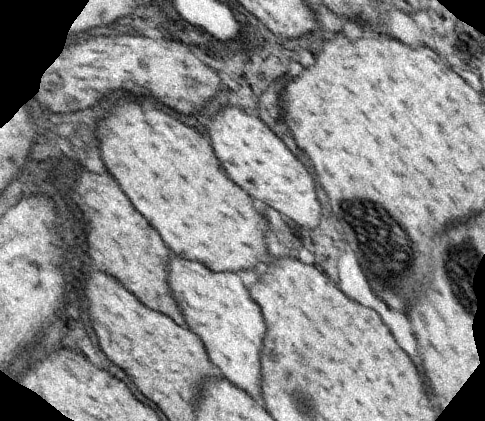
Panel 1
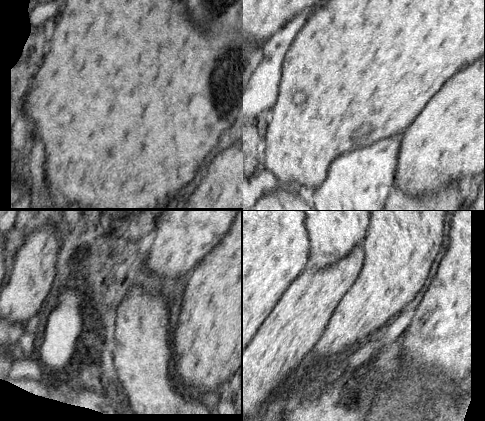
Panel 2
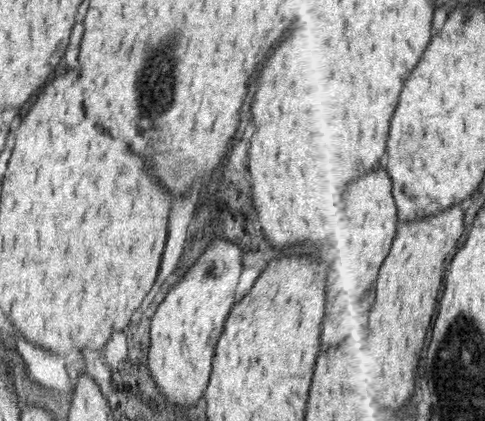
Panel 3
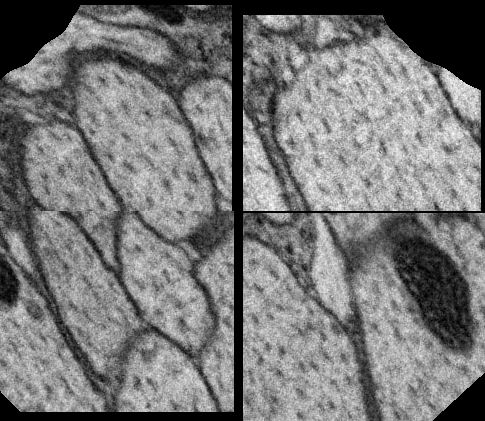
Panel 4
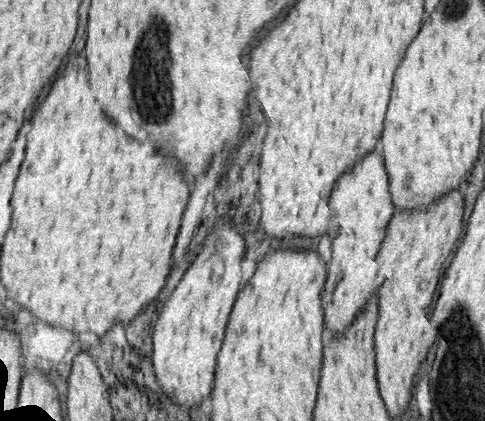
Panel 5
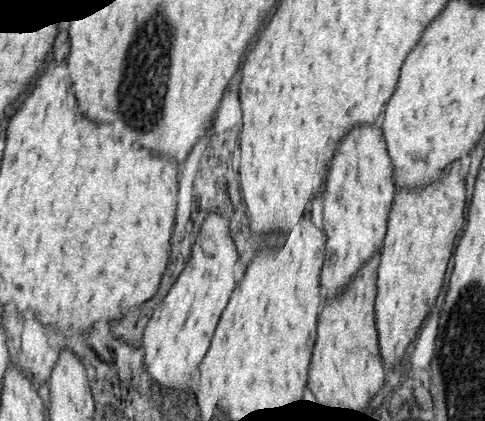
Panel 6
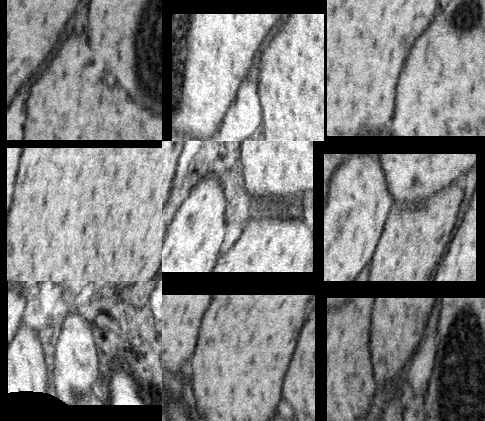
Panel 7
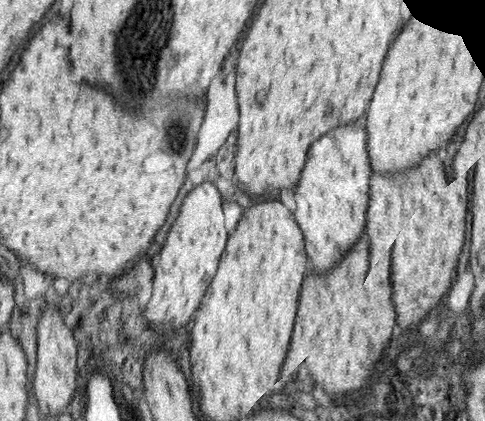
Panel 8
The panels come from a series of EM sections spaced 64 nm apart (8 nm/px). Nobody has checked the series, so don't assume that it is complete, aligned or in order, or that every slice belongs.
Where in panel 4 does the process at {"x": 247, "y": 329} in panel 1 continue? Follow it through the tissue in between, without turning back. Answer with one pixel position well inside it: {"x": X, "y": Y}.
{"x": 156, "y": 276}

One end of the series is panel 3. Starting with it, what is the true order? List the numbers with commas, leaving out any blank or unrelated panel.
3, 5, 6, 7, 4, 8, 2, 1

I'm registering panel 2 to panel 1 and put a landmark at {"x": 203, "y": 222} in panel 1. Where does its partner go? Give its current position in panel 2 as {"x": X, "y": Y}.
{"x": 268, "y": 237}

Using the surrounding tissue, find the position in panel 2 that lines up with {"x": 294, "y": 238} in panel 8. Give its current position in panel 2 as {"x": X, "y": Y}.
{"x": 302, "y": 245}

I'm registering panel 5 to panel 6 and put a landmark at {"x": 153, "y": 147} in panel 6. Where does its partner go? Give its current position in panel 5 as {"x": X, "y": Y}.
{"x": 167, "y": 138}

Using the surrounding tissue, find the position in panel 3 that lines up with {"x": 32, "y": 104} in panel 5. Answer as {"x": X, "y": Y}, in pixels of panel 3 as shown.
{"x": 17, "y": 105}

